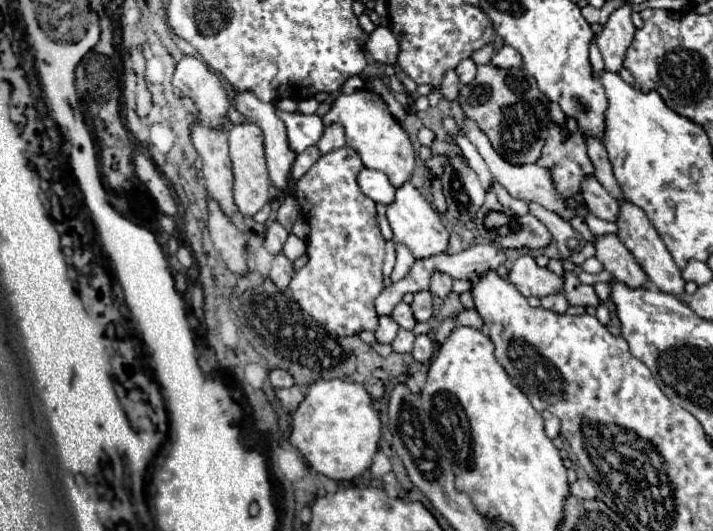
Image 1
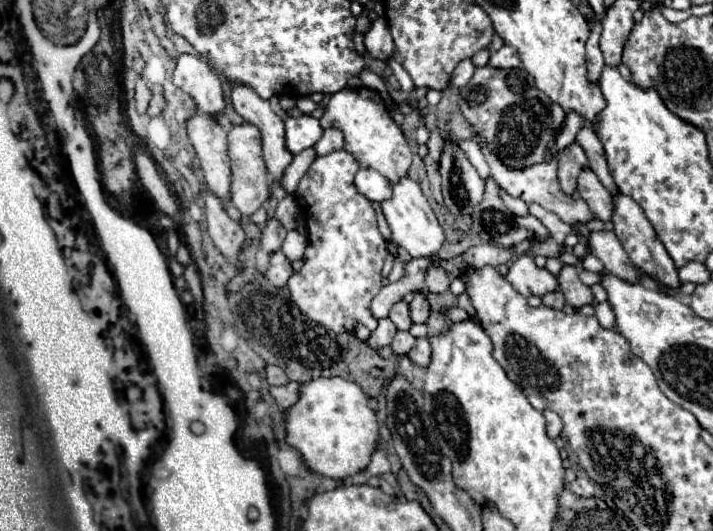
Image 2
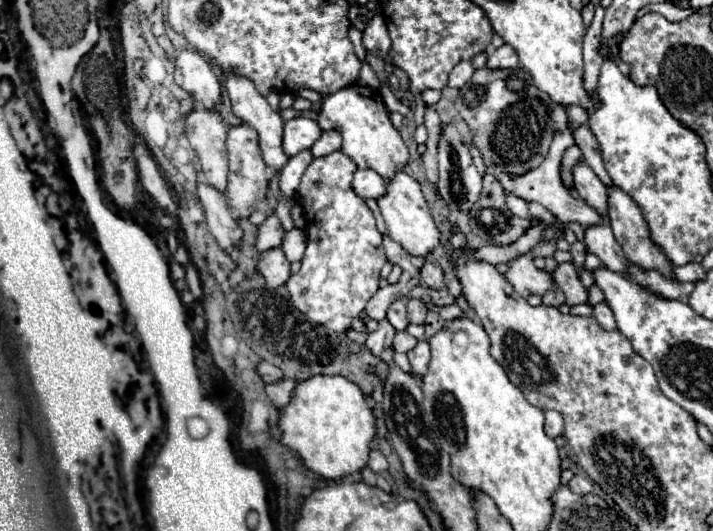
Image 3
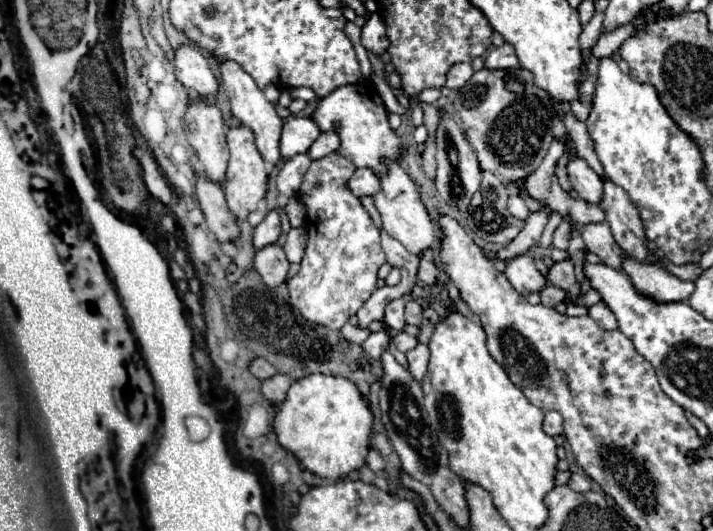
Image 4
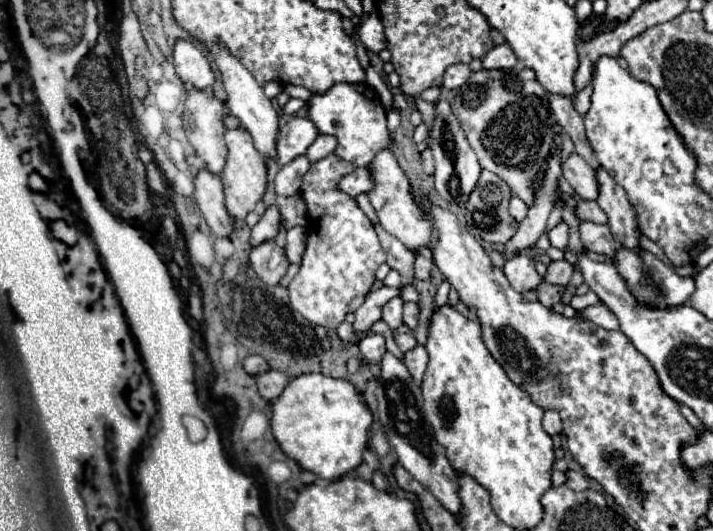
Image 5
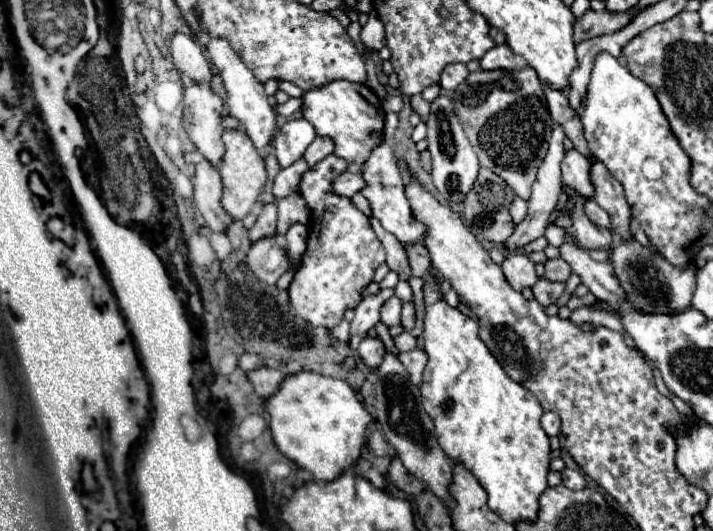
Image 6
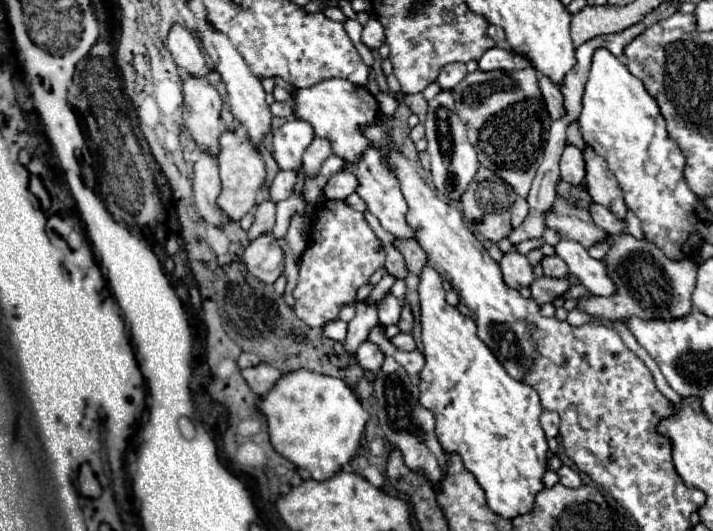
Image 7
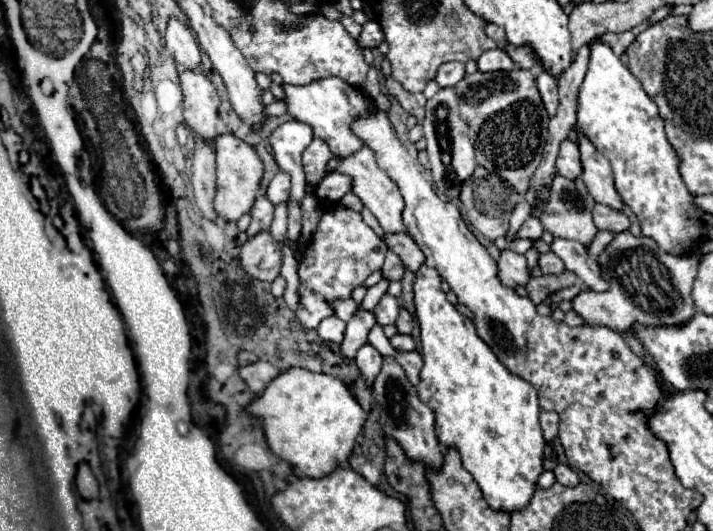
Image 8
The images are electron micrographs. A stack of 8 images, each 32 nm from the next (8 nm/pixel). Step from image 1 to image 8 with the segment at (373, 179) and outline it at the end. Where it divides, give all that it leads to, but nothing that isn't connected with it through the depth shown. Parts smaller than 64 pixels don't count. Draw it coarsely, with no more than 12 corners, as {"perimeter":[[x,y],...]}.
{"perimeter":[[328,172],[316,198],[338,202],[350,192],[348,176]]}

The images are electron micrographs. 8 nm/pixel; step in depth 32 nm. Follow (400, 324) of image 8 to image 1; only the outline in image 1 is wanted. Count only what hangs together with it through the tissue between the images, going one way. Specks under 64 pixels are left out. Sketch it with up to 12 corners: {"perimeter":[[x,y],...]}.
{"perimeter":[[416,292],[410,304],[416,322],[432,318],[432,294]]}

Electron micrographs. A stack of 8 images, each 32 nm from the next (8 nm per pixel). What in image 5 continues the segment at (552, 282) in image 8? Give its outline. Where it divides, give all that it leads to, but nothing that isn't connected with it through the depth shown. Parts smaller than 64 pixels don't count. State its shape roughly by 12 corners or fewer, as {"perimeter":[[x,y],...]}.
{"perimeter":[[540,282],[534,290],[548,308],[560,302],[562,286]]}

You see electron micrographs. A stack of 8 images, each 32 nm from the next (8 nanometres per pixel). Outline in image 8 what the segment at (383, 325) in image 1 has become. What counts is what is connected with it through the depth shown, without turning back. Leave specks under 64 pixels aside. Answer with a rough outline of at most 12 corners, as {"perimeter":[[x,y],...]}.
{"perimeter":[[364,344],[356,356],[364,384],[372,388],[382,366],[374,346]]}

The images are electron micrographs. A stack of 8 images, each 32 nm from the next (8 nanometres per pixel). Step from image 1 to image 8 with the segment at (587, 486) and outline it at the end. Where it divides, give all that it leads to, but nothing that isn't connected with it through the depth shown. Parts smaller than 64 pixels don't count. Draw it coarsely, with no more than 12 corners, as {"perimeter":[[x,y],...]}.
{"perimeter":[[556,464],[552,472],[556,482],[576,486],[580,482],[576,472],[566,464]]}

